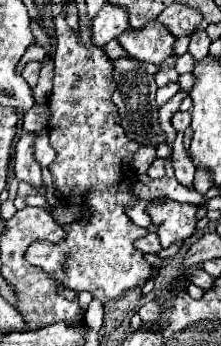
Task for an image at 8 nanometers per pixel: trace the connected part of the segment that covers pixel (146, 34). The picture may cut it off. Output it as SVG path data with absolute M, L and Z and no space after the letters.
M156 20L146 22L142 28L128 28L118 36L120 46L140 62L152 62L162 68L172 68L176 56L172 58L174 36Z

